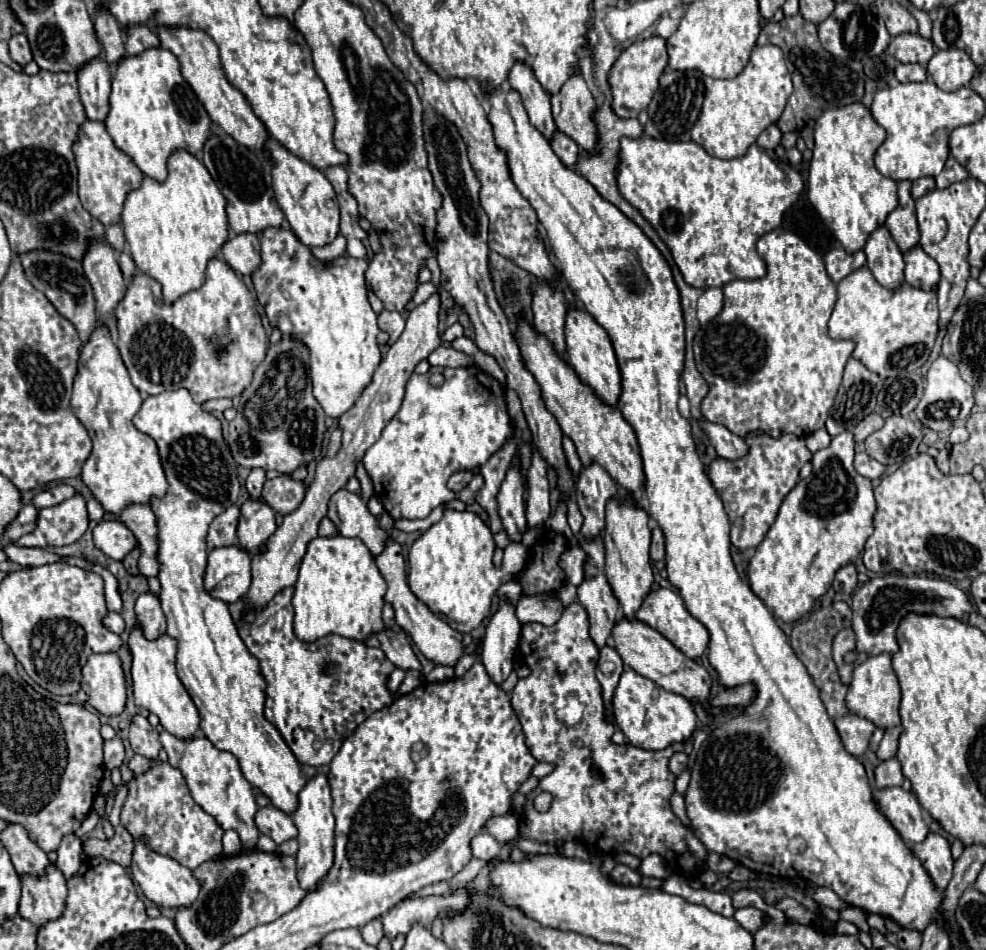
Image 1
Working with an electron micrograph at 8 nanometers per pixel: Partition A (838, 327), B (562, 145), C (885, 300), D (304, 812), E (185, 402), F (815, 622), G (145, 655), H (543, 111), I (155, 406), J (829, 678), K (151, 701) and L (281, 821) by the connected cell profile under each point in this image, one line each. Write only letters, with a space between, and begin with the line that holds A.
A C
B
D
E I
F J
G K
H
L

